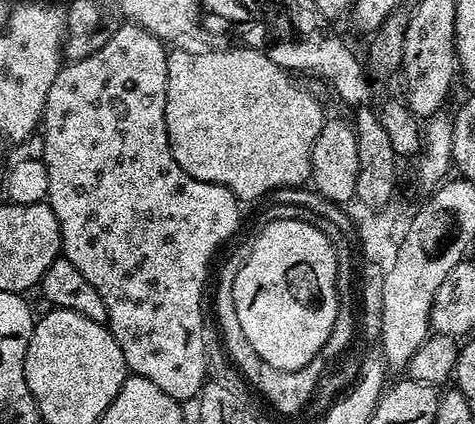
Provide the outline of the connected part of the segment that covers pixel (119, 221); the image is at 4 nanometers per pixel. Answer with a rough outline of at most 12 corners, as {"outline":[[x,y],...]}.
{"outline":[[122,22],[47,92],[61,255],[132,374],[200,396],[241,223],[167,137],[167,47]]}

